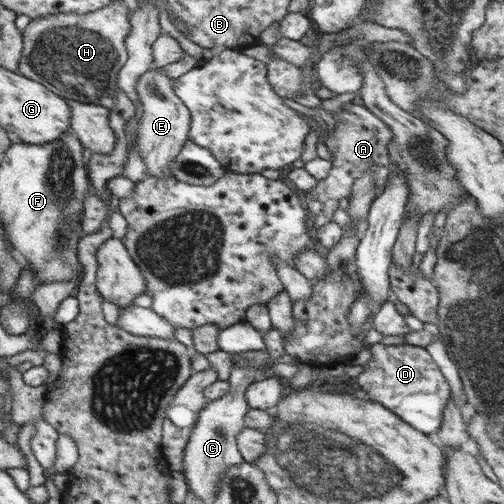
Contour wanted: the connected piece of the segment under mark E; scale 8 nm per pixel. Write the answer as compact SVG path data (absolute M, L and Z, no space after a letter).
M161 69L148 70L137 83L137 94L144 110L138 125L138 150L148 168L148 175L156 178L172 177L172 162L180 154L189 138L191 114L188 107L175 96L173 80L162 74Z

